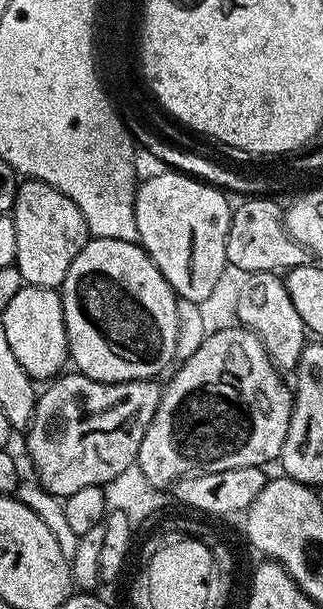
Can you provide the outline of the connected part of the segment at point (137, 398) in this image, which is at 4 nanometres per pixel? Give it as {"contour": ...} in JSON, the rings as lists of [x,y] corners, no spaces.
{"contour":[[[76,370],[58,375],[46,388],[49,389],[37,397],[33,420],[23,439],[29,451],[29,460],[33,463],[32,475],[38,484],[58,498],[76,494],[87,486],[109,484],[127,466],[135,463],[143,434],[147,434],[147,426],[151,426],[151,418],[155,418],[163,391],[162,385],[157,385],[153,380],[124,380],[118,384],[108,384],[87,378]]]}

